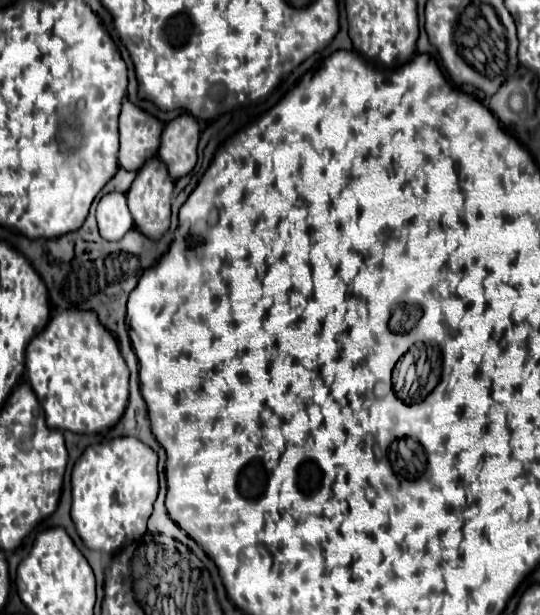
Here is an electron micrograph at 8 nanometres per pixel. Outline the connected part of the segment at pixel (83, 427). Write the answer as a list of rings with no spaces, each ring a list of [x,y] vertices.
[[[59,311],[51,317],[49,325],[29,343],[25,353],[27,377],[41,401],[45,411],[47,425],[51,429],[73,431],[73,433],[99,433],[103,429],[111,429],[121,419],[127,397],[129,397],[129,369],[121,351],[117,349],[115,337],[93,317],[93,313],[81,311]]]

